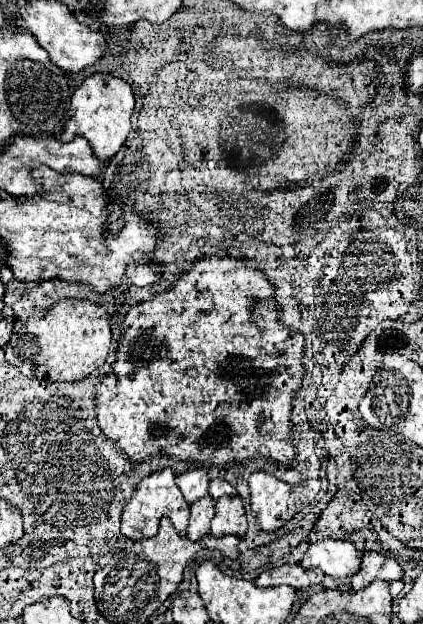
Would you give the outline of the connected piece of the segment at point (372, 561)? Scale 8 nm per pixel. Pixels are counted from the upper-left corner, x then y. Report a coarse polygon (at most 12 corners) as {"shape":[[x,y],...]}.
{"shape":[[364,551],[352,589],[364,589],[374,579],[402,577],[396,559]]}

